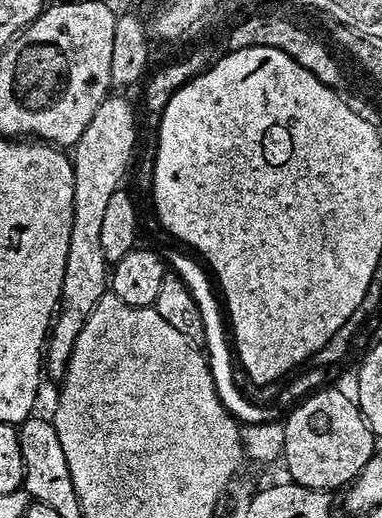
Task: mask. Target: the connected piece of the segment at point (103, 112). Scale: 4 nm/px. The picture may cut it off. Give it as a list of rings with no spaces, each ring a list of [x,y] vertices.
[[[111,93],[104,99],[103,104],[97,109],[97,113],[93,117],[93,121],[89,121],[89,125],[85,125],[85,133],[81,133],[81,137],[75,143],[73,148],[73,154],[71,155],[71,164],[75,170],[75,184],[73,185],[73,225],[69,229],[69,253],[67,254],[67,260],[65,261],[65,277],[63,278],[63,294],[61,296],[61,306],[58,308],[57,314],[51,324],[51,330],[47,336],[45,344],[45,371],[49,376],[52,375],[55,381],[62,380],[63,376],[67,373],[67,366],[71,360],[71,354],[73,349],[77,345],[77,337],[81,333],[81,329],[85,325],[85,321],[89,317],[89,313],[95,307],[97,301],[101,301],[103,295],[108,294],[109,291],[109,264],[105,257],[105,249],[101,249],[101,225],[103,223],[105,208],[107,208],[108,202],[113,198],[113,193],[120,190],[123,178],[127,175],[127,166],[131,163],[131,154],[135,151],[135,138],[138,137],[139,131],[135,128],[135,111],[131,108],[131,103],[127,99],[122,99],[122,94]]]

